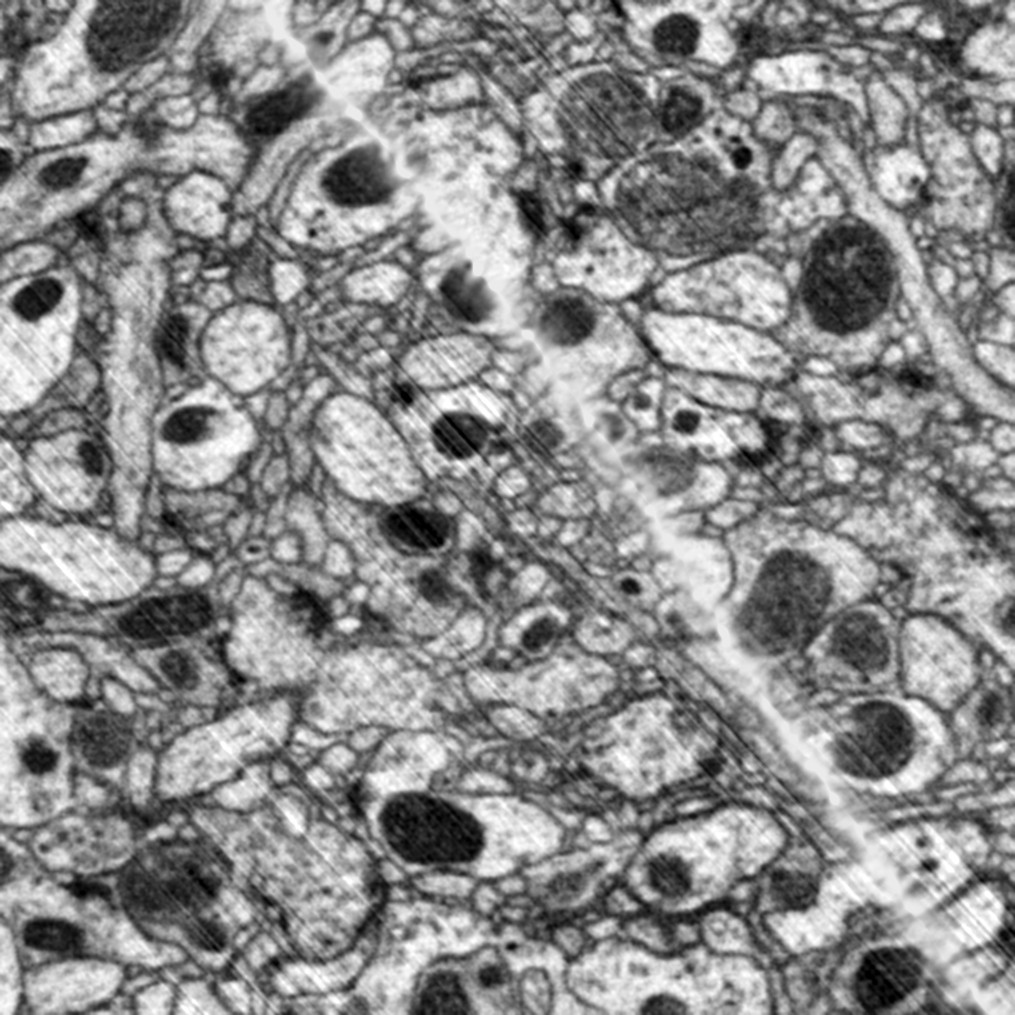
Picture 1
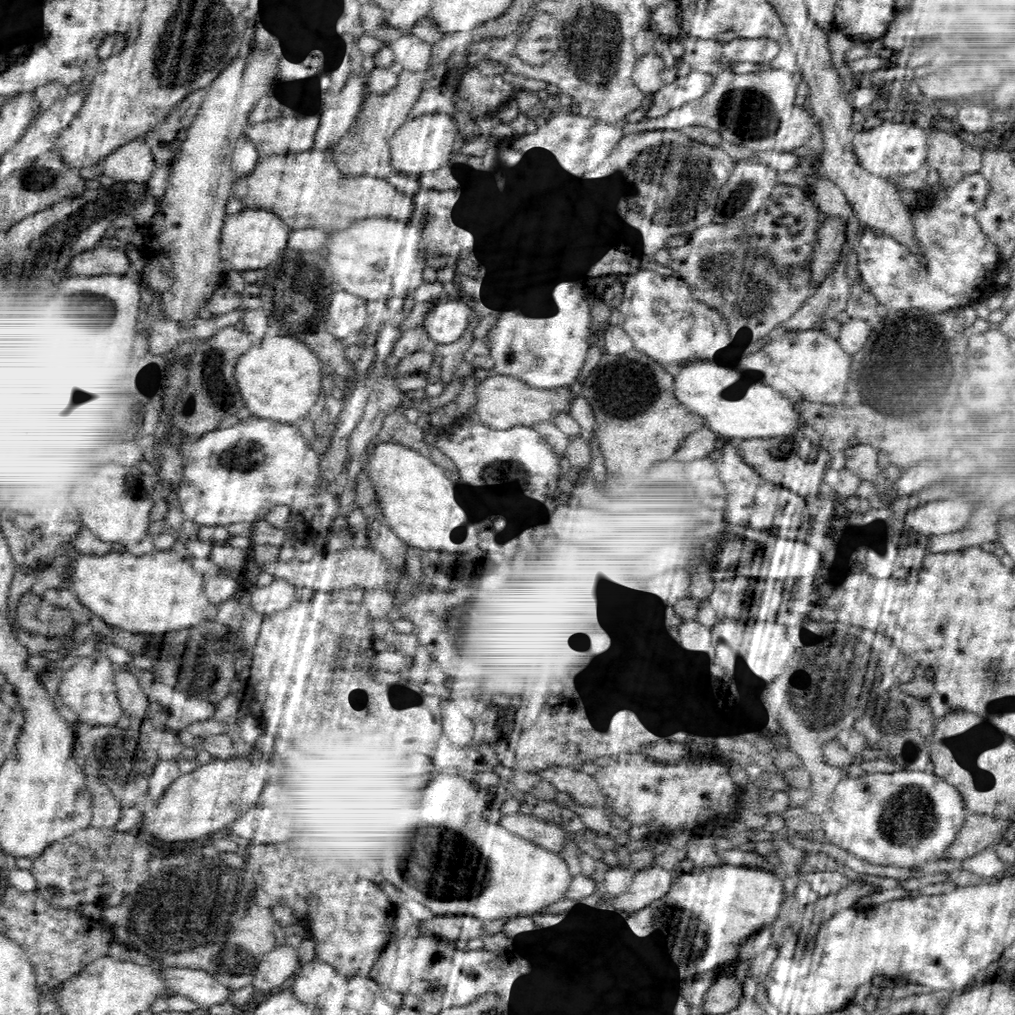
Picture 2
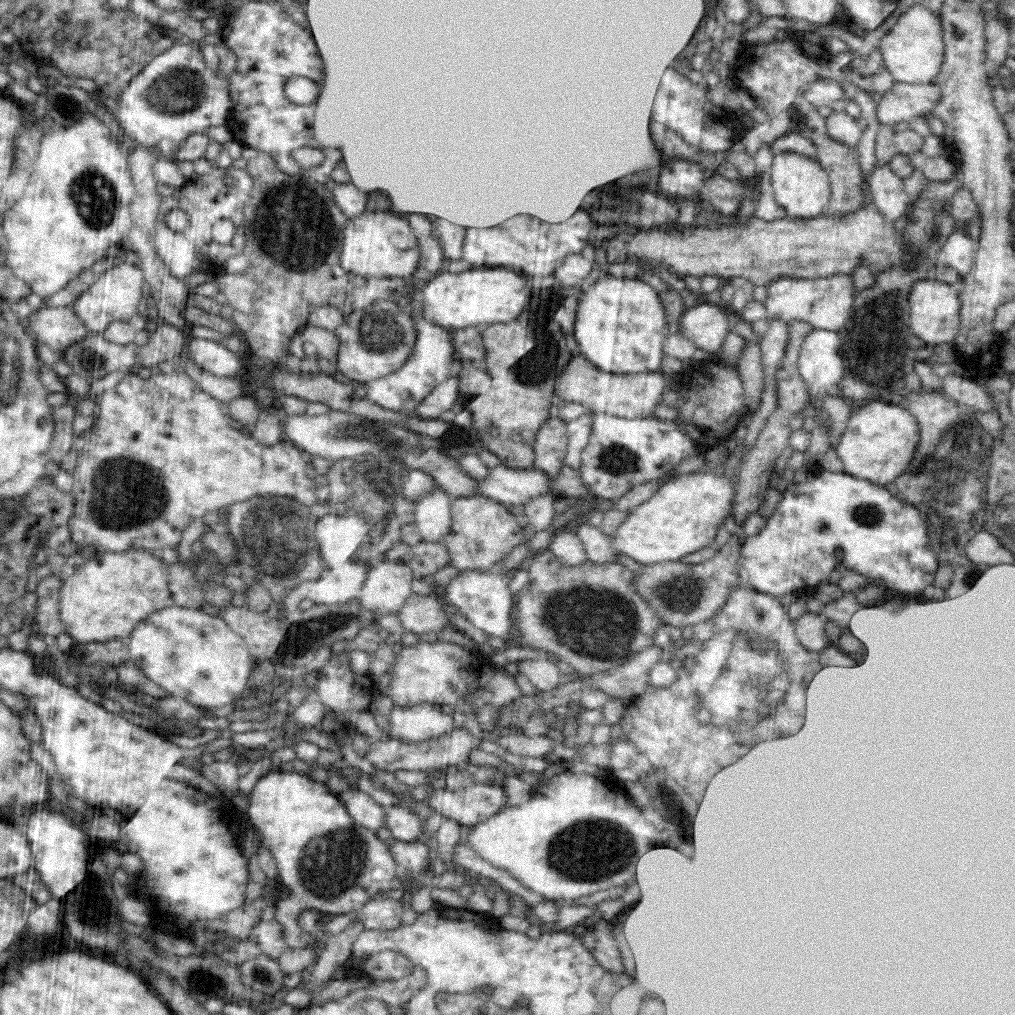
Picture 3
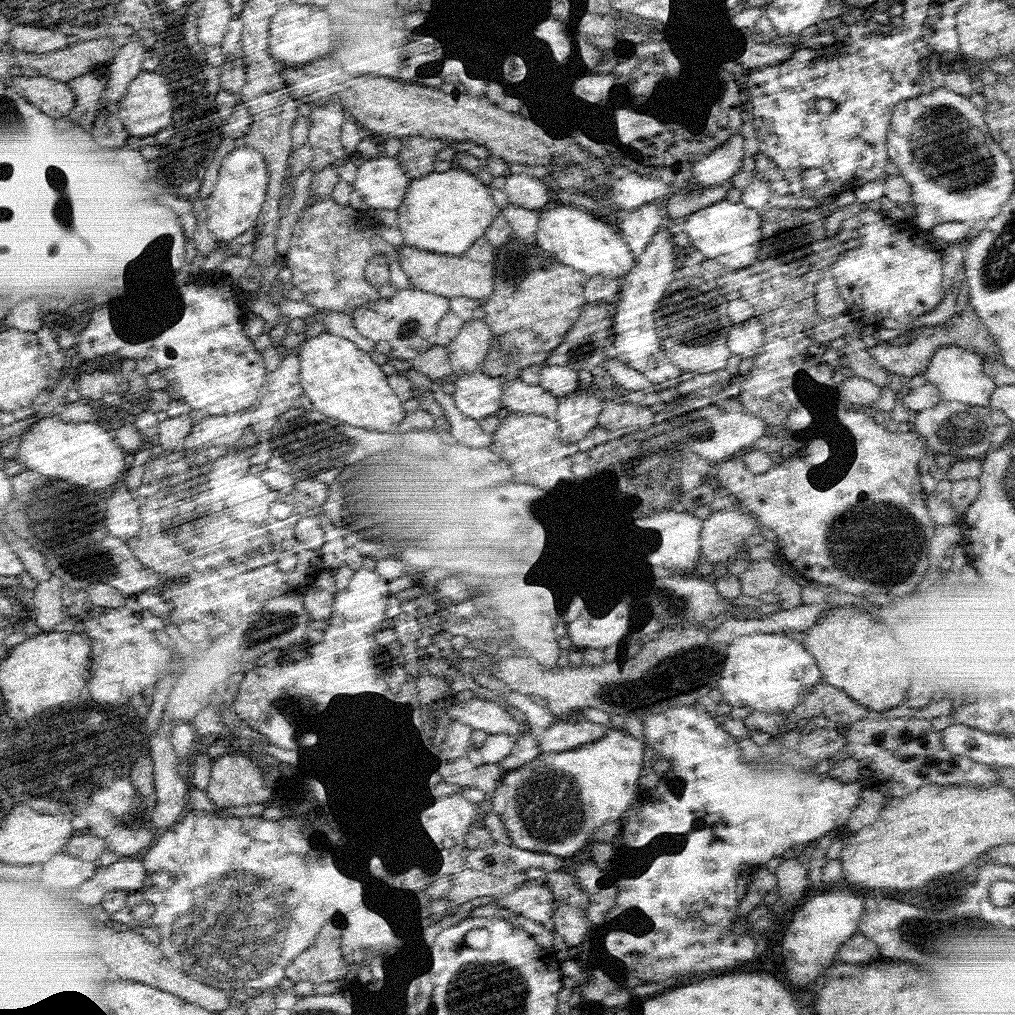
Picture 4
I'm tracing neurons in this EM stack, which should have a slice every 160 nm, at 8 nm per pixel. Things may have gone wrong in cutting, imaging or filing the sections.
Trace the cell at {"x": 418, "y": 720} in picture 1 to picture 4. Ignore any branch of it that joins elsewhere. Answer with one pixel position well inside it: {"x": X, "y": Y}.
{"x": 206, "y": 515}

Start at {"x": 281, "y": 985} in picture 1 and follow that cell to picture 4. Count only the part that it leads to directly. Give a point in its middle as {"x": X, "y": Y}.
{"x": 128, "y": 875}

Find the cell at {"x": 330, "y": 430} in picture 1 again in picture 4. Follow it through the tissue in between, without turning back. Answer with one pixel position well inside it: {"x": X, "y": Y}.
{"x": 342, "y": 381}

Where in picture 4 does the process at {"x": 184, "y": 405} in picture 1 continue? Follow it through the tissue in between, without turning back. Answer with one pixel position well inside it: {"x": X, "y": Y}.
{"x": 196, "y": 333}

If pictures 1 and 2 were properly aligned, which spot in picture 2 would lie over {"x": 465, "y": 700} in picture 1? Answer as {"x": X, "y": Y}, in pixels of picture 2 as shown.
{"x": 491, "y": 741}

